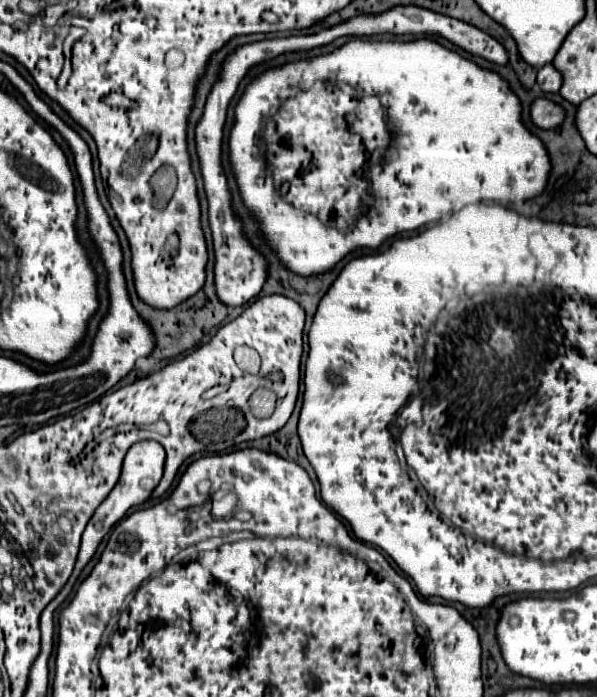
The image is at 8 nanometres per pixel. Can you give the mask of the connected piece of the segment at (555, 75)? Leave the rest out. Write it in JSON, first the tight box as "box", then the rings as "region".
{"box":[538,63,562,93],"region":[[[552,63],[540,67],[540,71],[538,71],[538,85],[546,93],[560,91],[560,87],[562,87],[562,75],[560,75],[560,71]]]}

